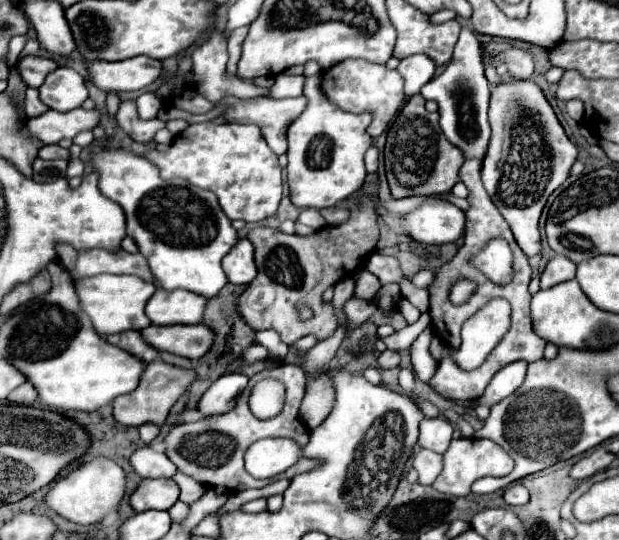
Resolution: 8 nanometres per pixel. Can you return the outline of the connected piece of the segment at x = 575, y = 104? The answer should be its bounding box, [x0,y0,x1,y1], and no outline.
[565,100,583,122]

